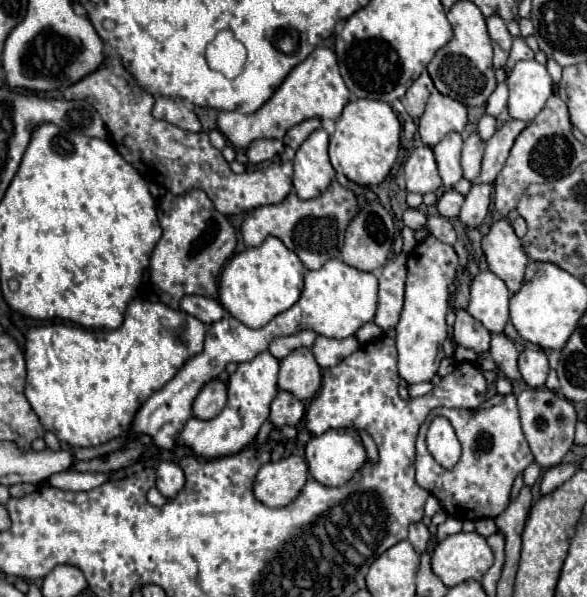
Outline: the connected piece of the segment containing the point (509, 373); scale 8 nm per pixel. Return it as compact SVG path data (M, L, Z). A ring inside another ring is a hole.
M491 334L491 358L497 370L501 370L511 382L521 380L521 374L517 370L517 356L517 348L505 334Z

